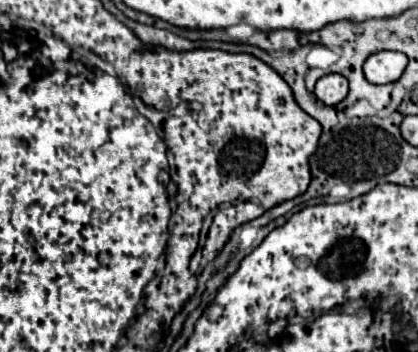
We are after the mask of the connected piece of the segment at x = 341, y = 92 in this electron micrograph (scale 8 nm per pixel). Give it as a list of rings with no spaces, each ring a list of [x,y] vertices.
[[[327,74],[317,80],[313,94],[325,106],[337,106],[347,96],[347,90],[347,78],[343,78],[341,74]]]

